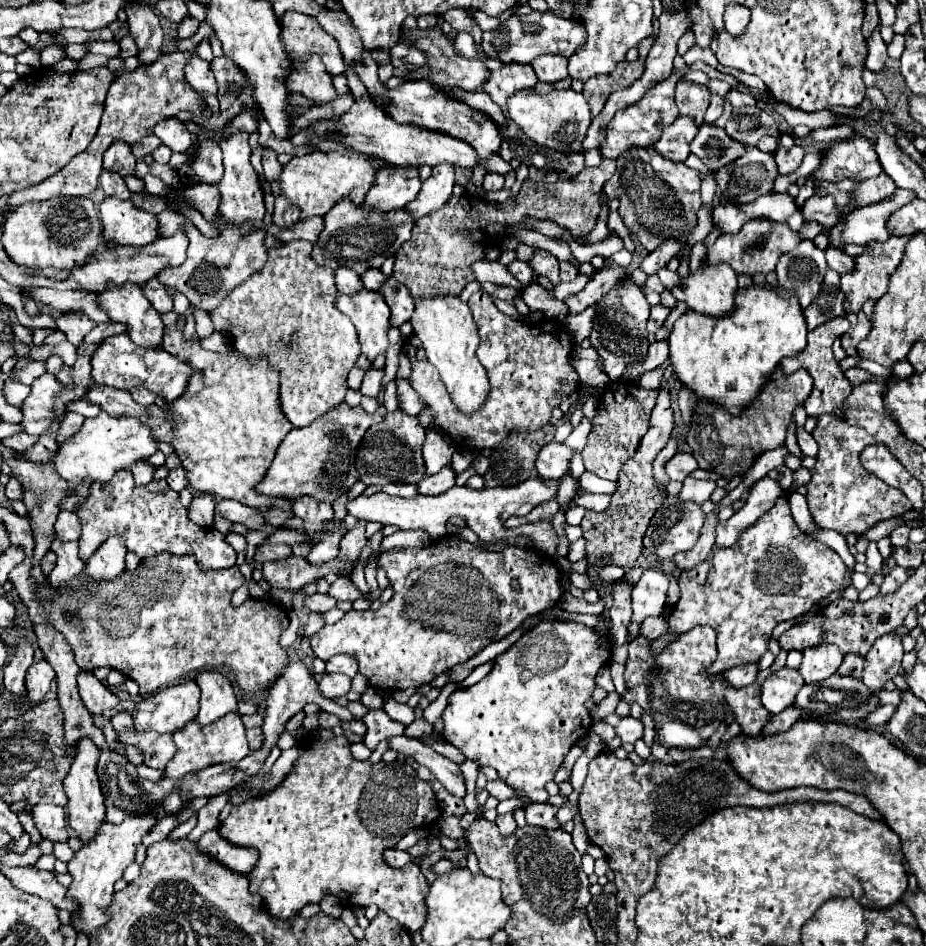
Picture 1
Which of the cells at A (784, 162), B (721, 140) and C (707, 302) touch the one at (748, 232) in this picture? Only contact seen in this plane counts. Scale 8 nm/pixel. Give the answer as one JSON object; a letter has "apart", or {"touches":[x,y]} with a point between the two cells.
{"A":"apart","B":"apart","C":{"touches":[727,266]}}

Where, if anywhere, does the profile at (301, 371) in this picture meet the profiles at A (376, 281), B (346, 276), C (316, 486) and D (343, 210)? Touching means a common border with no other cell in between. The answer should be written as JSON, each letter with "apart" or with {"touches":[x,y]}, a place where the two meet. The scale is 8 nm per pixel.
{"A":"apart","B":{"touches":[335,282]},"C":{"touches":[318,416]},"D":{"touches":[317,263]}}

